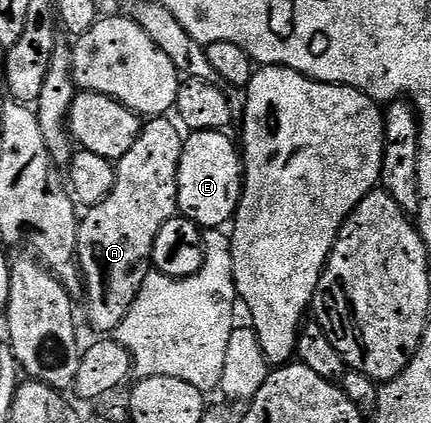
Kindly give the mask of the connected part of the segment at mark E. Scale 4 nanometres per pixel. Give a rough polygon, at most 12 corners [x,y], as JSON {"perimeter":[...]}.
{"perimeter":[[191,132],[178,213],[203,230],[229,226],[244,157],[229,132]]}

